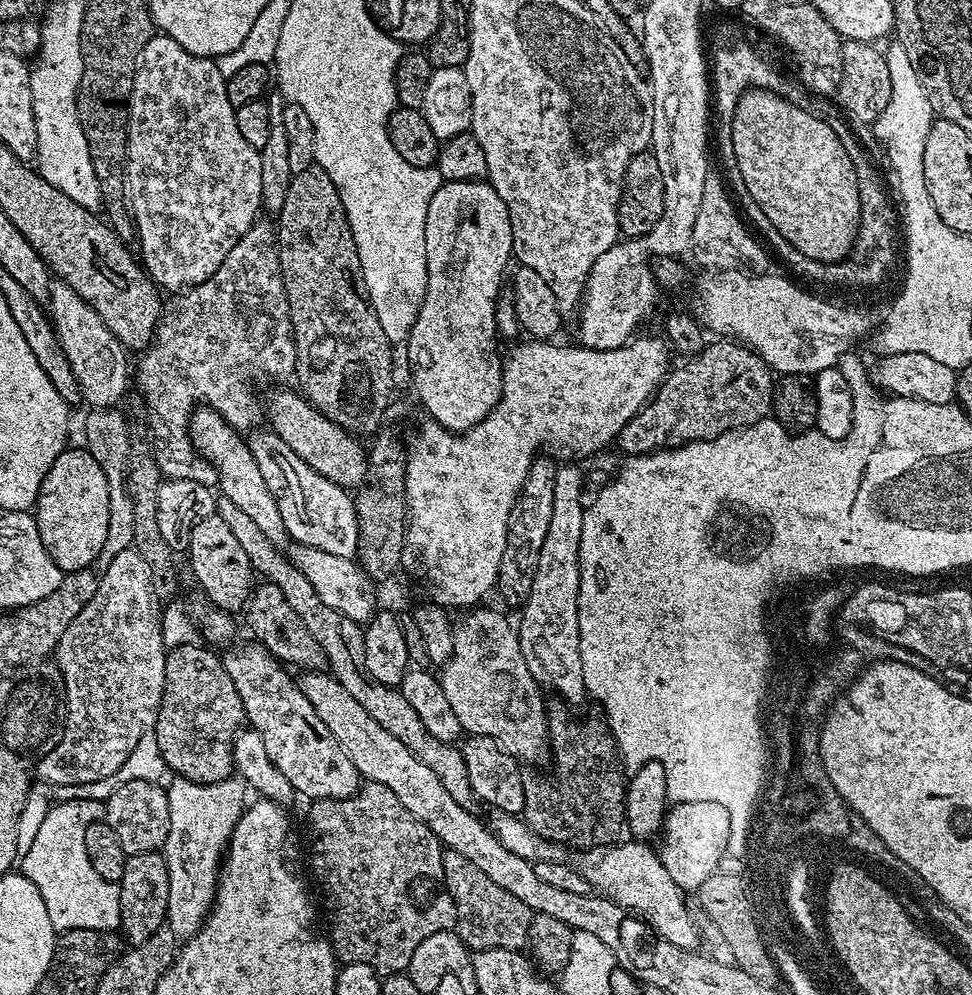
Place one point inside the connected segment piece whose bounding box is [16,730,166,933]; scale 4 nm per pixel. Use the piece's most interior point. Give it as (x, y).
(53, 847)

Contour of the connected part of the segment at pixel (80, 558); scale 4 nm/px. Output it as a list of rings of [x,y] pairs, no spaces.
[[[65,447],[58,458],[54,458],[50,470],[46,470],[34,505],[42,546],[46,546],[46,554],[54,558],[65,574],[95,565],[98,554],[102,554],[106,526],[110,523],[110,490],[106,486],[106,474],[102,474],[102,466],[94,462],[87,448],[72,447]]]

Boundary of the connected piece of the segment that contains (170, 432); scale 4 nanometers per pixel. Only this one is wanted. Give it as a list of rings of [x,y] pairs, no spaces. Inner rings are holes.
[[[263,222],[253,224],[250,230],[246,230],[244,237],[236,243],[234,250],[230,250],[230,254],[226,254],[222,266],[218,266],[218,270],[214,270],[214,274],[210,274],[210,278],[206,278],[206,282],[196,284],[192,288],[183,289],[177,296],[180,297],[169,308],[167,305],[157,327],[154,342],[149,344],[146,351],[141,355],[145,356],[140,360],[140,369],[137,372],[135,369],[134,384],[135,387],[136,384],[140,387],[140,396],[144,399],[145,410],[148,411],[149,426],[156,428],[156,437],[151,437],[150,443],[152,451],[156,454],[161,477],[169,480],[202,482],[202,486],[215,489],[219,485],[220,475],[216,472],[215,466],[210,464],[205,456],[200,455],[200,451],[193,446],[192,436],[188,433],[188,421],[192,419],[193,412],[203,402],[207,407],[213,408],[231,428],[237,430],[252,428],[259,420],[262,420],[262,400],[256,397],[256,388],[252,385],[255,376],[260,376],[265,372],[272,380],[284,380],[287,376],[289,379],[296,371],[296,337],[292,335],[292,319],[286,302],[286,286],[280,273],[280,254],[276,243],[276,228],[273,225],[263,224]]]

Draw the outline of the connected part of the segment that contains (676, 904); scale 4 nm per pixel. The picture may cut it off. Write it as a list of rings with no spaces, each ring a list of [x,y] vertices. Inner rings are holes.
[[[617,842],[603,850],[592,850],[583,857],[582,873],[593,893],[607,896],[615,904],[627,908],[651,926],[653,933],[668,944],[689,950],[697,947],[700,932],[696,920],[688,909],[685,893],[670,878],[670,870],[660,860],[660,853],[648,842],[624,844]]]

